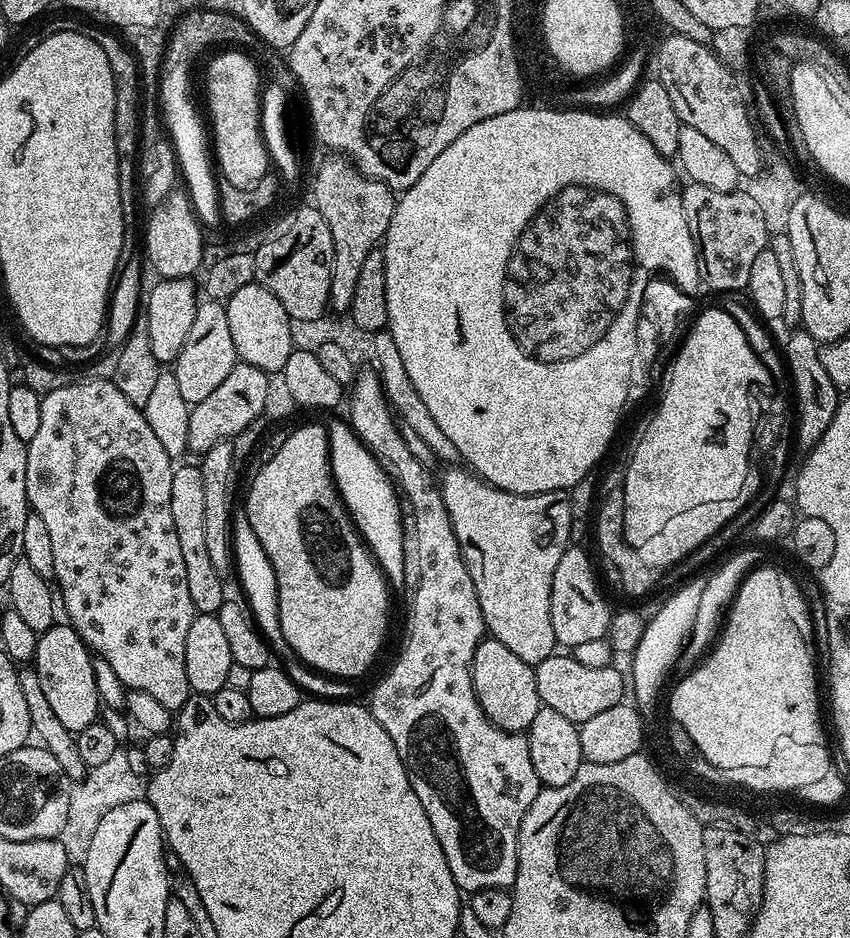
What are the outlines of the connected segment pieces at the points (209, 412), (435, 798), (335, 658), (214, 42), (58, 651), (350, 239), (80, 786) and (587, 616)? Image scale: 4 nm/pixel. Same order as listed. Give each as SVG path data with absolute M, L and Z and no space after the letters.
M238 362L226 379L215 388L202 402L191 405L188 417L190 428L188 430L188 452L203 454L223 440L231 440L243 428L261 419L265 414L264 407L268 404L269 373L258 370L258 366Z
M364 370L355 373L355 379L350 385L352 397L349 400L347 397L346 400L349 416L347 416L347 419L350 421L352 431L359 436L361 442L367 445L372 455L390 473L399 495L403 497L406 504L406 499L408 499L408 504L412 507L412 528L416 531L416 568L420 571L420 578L416 582L416 593L412 596L412 617L408 620L408 641L405 642L404 649L401 650L400 657L396 660L396 665L389 670L388 677L373 690L370 711L372 717L384 727L386 734L390 734L394 746L398 746L398 754L408 770L408 777L412 783L414 794L418 794L418 798L422 802L422 810L426 810L426 818L430 818L430 826L434 826L434 834L450 862L450 874L454 874L454 882L460 887L461 893L471 894L487 888L511 889L512 883L516 880L516 867L518 866L516 843L520 837L522 818L526 814L526 810L530 810L534 798L540 793L542 783L538 774L535 773L533 762L531 762L527 735L519 732L503 732L498 726L491 724L474 694L472 659L474 658L474 650L478 650L480 641L485 639L486 636L484 619L482 618L482 606L478 606L478 594L474 590L474 578L470 578L470 570L466 570L466 562L462 558L462 550L458 546L458 538L454 538L454 530L450 526L450 514L446 510L446 502L440 493L437 477L414 458L411 451L409 451L409 447L403 442L402 434L399 433L397 428L397 417L394 415L392 405L389 404L388 398L384 393L380 377L376 375L375 371L362 371Z
M323 423L304 424L301 428L293 427L290 431L289 438L279 447L278 452L274 454L270 462L259 470L256 477L250 480L248 488L248 517L250 526L262 542L262 550L266 550L266 558L276 571L276 589L280 599L280 629L284 635L284 640L288 647L304 661L305 664L321 673L327 674L332 678L352 678L348 676L360 676L376 660L376 655L380 652L380 647L384 644L384 635L388 632L388 594L390 595L389 585L386 583L385 575L381 571L377 561L372 553L366 547L349 511L345 508L344 501L337 491L336 483L332 477L331 462L329 460L328 448L328 430Z
M209 6L192 10L185 11L171 25L172 37L168 40L168 49L165 52L163 49L162 63L158 68L158 108L163 123L164 120L168 123L167 135L176 150L179 175L183 183L184 180L188 183L186 195L192 201L192 211L196 213L201 225L209 226L220 224L222 220L217 192L218 176L210 159L210 140L206 135L205 121L204 124L200 121L196 104L192 101L192 67L203 52L211 53L221 46L248 46L254 39L254 33L235 12L224 12Z
M57 622L50 630L39 633L36 637L36 654L34 657L34 669L42 684L42 691L54 710L55 718L62 722L66 730L73 734L86 730L86 726L97 723L102 712L102 705L98 688L95 686L94 667L91 666L93 655L82 642L82 638L72 629L67 622Z
M336 154L331 158L333 160L321 162L312 180L311 203L322 214L322 218L326 218L326 226L330 226L330 234L334 238L328 302L333 313L344 314L354 302L354 289L362 270L362 262L366 262L366 254L377 251L388 232L390 218L394 218L397 197L393 189L386 187L380 180L365 176L343 155Z
M118 750L110 756L109 761L91 768L83 781L77 783L72 790L70 809L67 811L66 825L62 826L59 839L71 865L82 866L90 850L91 839L98 828L98 823L114 806L125 805L143 799L146 786L143 778L130 772L128 758L125 751Z
M569 546L558 561L554 570L554 582L550 586L550 622L554 622L554 638L557 645L571 650L581 642L590 642L593 638L605 638L612 612L596 585L596 572L592 569L592 560L576 546Z

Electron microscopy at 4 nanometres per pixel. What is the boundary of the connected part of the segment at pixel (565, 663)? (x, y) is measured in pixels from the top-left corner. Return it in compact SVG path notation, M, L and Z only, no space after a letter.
M571 654L560 655L547 656L541 664L535 665L541 705L561 713L579 726L610 710L610 706L618 706L625 699L626 676L616 666L582 666L582 662L578 662Z

